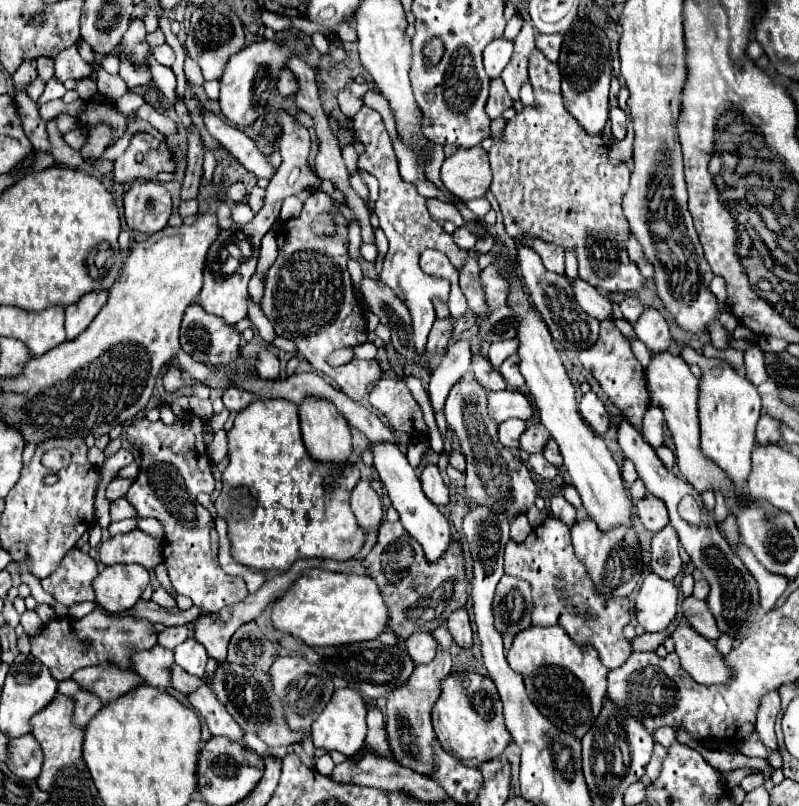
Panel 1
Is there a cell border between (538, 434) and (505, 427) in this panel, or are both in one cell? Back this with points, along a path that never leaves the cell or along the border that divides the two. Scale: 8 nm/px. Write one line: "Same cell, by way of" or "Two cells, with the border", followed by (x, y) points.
Two cells, with the border (517, 451), (519, 439), (522, 437), (522, 434), (525, 432), (525, 429), (529, 425)

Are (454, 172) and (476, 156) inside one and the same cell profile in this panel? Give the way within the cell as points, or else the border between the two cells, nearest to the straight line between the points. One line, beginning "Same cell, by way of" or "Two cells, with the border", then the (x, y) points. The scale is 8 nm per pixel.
Same cell, by way of (461, 158)

